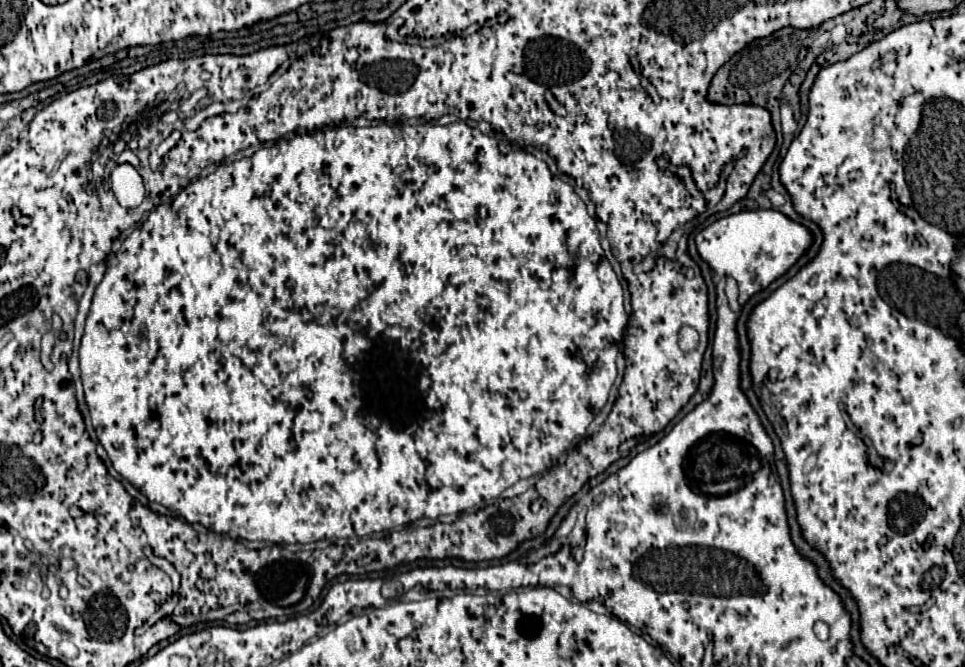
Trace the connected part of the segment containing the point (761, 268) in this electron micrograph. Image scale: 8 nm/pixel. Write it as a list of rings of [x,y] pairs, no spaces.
[[[749,210],[719,218],[703,228],[697,238],[701,258],[721,276],[729,274],[738,284],[738,302],[741,307],[747,300],[767,288],[773,280],[783,276],[813,244],[813,234],[807,226],[787,218],[777,210]]]

